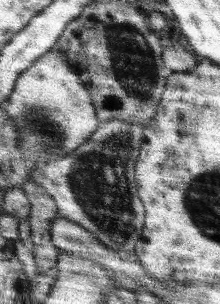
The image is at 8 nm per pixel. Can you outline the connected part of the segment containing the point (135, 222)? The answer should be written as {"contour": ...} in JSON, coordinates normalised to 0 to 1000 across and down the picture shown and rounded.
{"contour":[[[505,391],[459,405],[409,464],[305,516],[182,546],[123,592],[182,605],[259,678],[268,711],[359,734],[427,770],[495,822],[577,842],[609,836],[645,783],[659,691],[623,648],[614,536],[650,464],[655,414]]]}

